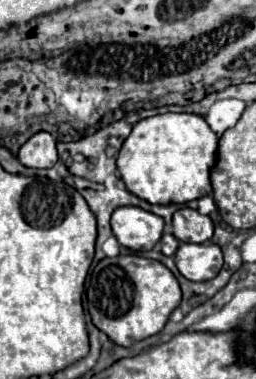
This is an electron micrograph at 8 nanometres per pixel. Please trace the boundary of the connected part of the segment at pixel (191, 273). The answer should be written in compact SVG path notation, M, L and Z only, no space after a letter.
M183 243L175 253L175 265L189 281L209 281L223 267L223 253L215 243Z

